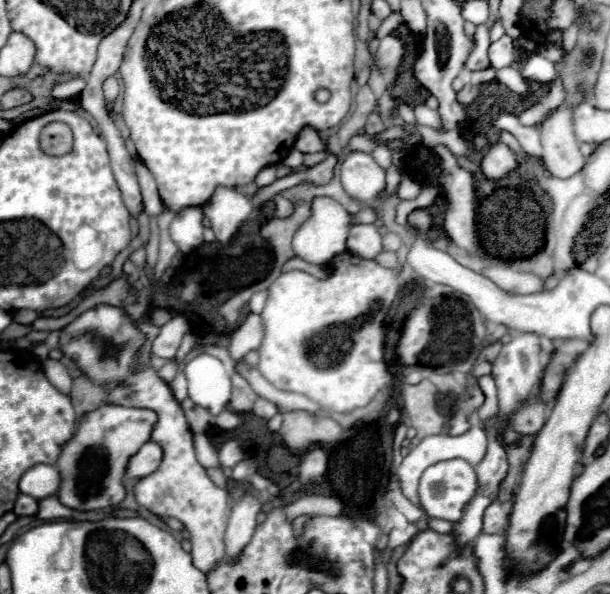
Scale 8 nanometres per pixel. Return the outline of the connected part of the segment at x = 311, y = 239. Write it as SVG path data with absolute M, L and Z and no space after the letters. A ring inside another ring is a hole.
M316 197L312 201L310 219L294 235L294 253L308 263L314 263L320 267L330 267L334 257L348 251L346 239L348 239L350 229L352 229L352 215L340 203L336 203L334 199L328 199L328 197Z

